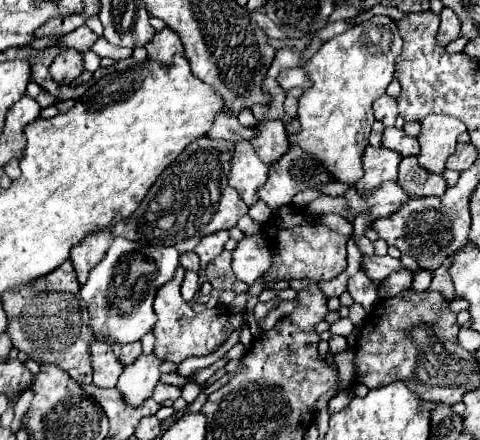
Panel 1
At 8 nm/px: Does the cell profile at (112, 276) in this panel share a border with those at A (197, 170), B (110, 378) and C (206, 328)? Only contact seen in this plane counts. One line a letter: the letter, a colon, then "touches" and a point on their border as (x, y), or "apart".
A: touches (147, 243)
B: touches (104, 340)
C: touches (155, 295)

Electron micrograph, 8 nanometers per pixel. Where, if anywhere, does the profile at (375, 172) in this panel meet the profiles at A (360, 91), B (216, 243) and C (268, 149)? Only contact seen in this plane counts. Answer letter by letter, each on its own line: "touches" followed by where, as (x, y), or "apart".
A: touches (362, 165)
B: apart
C: apart

